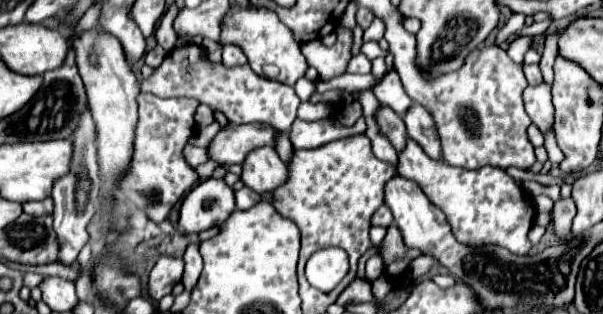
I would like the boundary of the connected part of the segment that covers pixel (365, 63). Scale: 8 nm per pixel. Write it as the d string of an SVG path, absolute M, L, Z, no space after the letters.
M358 53L356 57L350 59L346 73L370 73L370 59L364 53Z

